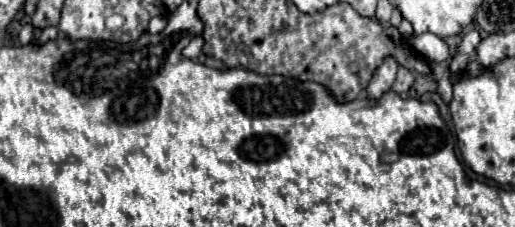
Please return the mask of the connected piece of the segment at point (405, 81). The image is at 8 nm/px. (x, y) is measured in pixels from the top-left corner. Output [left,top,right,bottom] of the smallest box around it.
[392,67,414,93]

